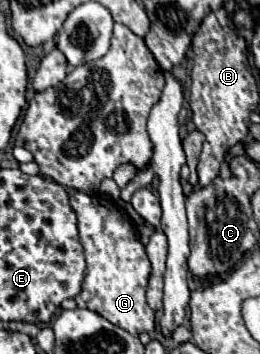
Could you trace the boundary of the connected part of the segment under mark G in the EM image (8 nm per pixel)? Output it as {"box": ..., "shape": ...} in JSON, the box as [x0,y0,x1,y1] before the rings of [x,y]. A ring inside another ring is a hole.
{"box":[70,191,154,335],"shape":[[[76,191],[70,195],[70,205],[78,215],[78,231],[88,263],[88,275],[84,279],[82,291],[76,295],[78,307],[100,313],[104,319],[132,335],[154,333],[154,311],[146,303],[150,261],[146,257],[144,245],[138,241],[136,227],[116,203],[98,195]]]}

